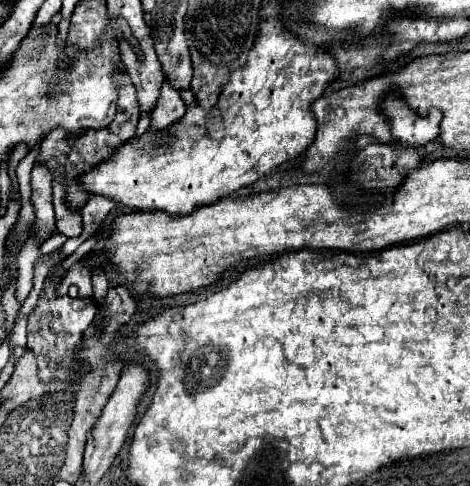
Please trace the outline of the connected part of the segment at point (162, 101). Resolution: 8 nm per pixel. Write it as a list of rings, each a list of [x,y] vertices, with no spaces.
[[[165,79],[161,85],[161,95],[157,99],[157,105],[151,113],[151,129],[165,129],[177,119],[181,119],[185,113],[185,103],[175,87],[169,85]]]

